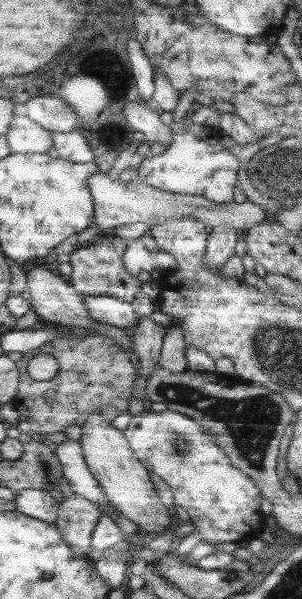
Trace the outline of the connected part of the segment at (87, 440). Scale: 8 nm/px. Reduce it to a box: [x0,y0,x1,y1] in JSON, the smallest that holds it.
[78,414,172,535]

